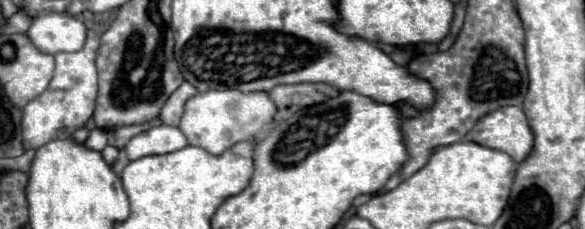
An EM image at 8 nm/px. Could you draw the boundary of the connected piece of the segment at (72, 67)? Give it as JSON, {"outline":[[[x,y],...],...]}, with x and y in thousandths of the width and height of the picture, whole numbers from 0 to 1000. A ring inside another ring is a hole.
{"outline":[[[150,135],[147,197],[126,231],[96,231],[96,310],[82,371],[82,389],[51,441],[38,476],[38,590],[44,651],[65,651],[89,607],[113,607],[130,563],[144,555],[147,528],[161,493],[164,441],[164,223],[171,197],[171,162],[164,135]]]}

